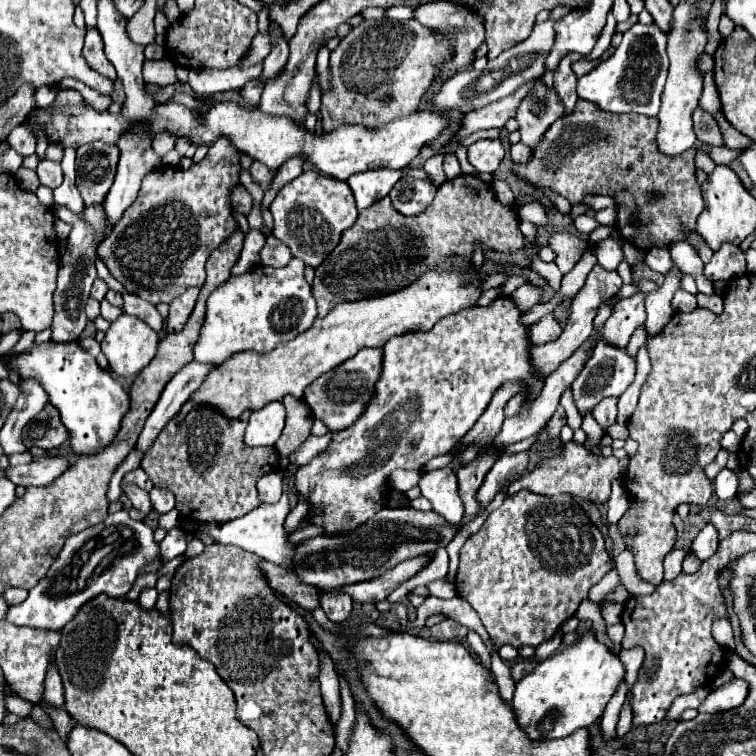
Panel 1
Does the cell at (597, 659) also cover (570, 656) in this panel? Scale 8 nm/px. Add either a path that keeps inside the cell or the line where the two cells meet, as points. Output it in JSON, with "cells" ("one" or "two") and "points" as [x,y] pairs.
{"cells":"one","points":[[583,662]]}

